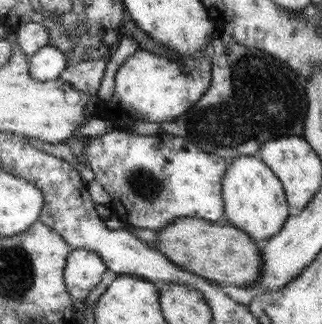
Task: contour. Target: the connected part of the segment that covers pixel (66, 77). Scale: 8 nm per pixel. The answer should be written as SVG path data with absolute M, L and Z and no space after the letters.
M110 52L109 56L107 58L99 58L98 60L84 60L80 62L76 62L74 64L69 64L60 74L59 74L59 80L62 82L67 82L70 84L70 86L76 87L76 90L81 90L82 92L88 93L89 94L89 100L91 101L91 106L95 104L96 102L96 96L98 92L98 87L100 86L102 77L104 76L104 71L106 68L106 63L107 60L110 58Z

